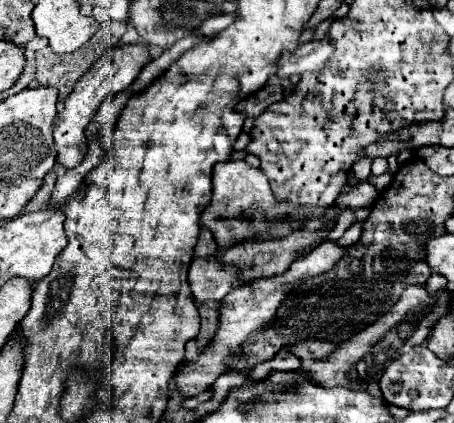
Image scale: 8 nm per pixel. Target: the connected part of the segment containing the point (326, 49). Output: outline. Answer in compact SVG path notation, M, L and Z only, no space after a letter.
M324 38L324 40L310 40L302 46L298 46L290 56L282 56L278 62L278 76L288 78L292 74L302 74L302 72L320 72L324 64L330 60L334 52L334 44Z

